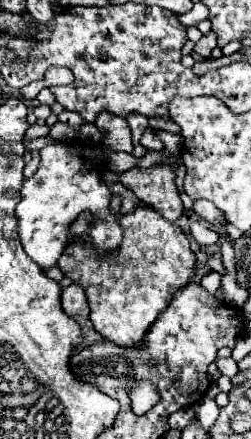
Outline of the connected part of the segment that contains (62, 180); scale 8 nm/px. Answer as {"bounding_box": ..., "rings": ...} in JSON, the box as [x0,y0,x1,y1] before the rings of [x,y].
{"bounding_box":[16,145,122,267],"rings":[[[48,145],[40,149],[40,167],[38,171],[24,181],[20,193],[22,201],[16,205],[18,217],[18,233],[24,251],[42,267],[54,267],[62,249],[70,243],[68,227],[70,223],[84,211],[96,215],[94,227],[88,231],[88,237],[98,253],[110,251],[122,241],[122,229],[118,219],[108,211],[110,197],[106,183],[100,179],[96,171],[88,171],[82,161],[82,153],[76,155],[76,147],[64,145]]]}

